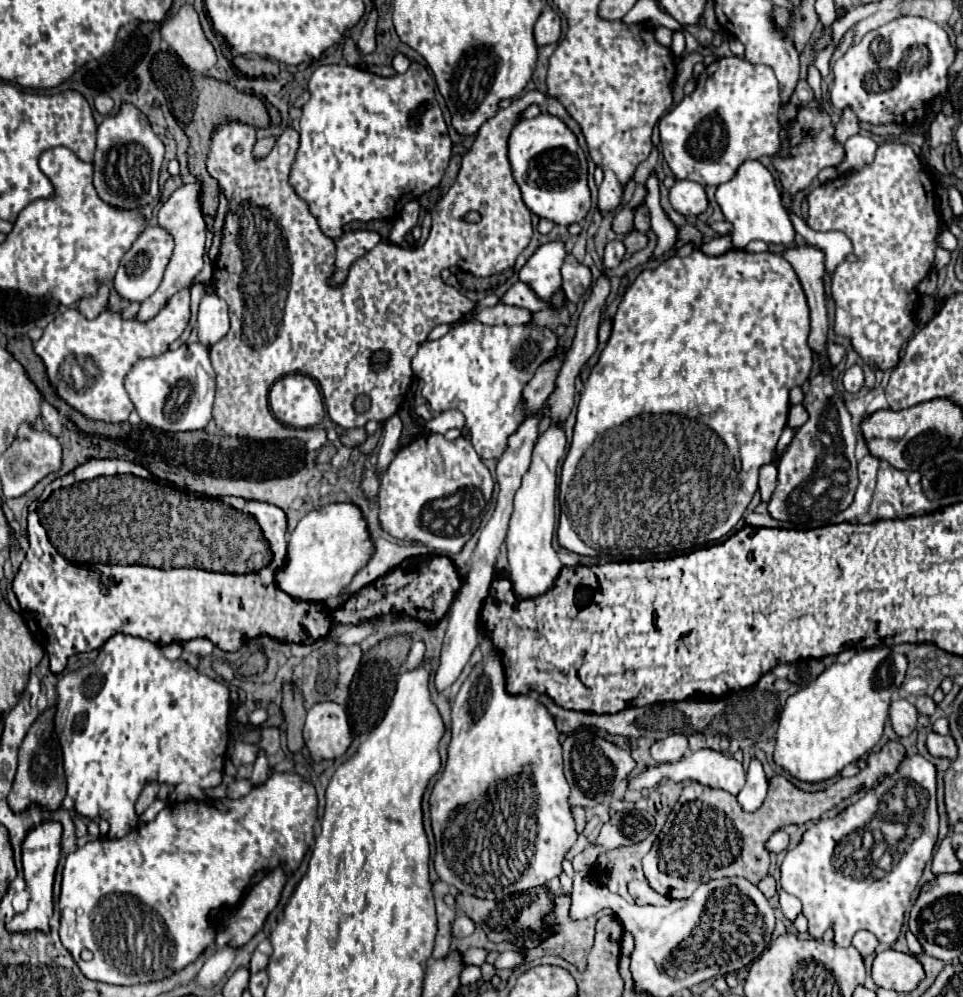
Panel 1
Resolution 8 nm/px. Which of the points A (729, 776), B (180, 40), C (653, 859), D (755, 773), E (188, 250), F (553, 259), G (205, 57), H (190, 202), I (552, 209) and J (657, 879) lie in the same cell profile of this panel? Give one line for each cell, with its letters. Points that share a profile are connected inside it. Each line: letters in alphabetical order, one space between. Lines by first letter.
A
B G
C J
D
E H
F
I

